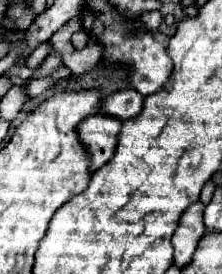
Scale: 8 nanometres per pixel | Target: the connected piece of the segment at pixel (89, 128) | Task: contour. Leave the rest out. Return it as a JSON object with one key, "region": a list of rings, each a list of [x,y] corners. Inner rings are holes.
{"region":[[[89,116],[85,118],[77,132],[83,148],[89,156],[89,170],[95,172],[101,168],[109,158],[113,158],[115,146],[117,146],[117,134],[121,130],[121,120],[115,120],[111,116]]]}

